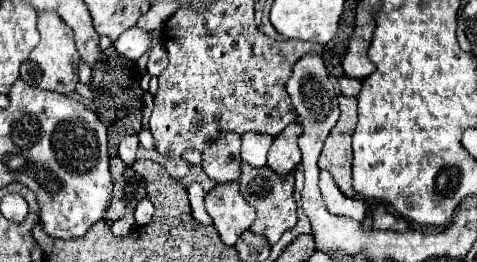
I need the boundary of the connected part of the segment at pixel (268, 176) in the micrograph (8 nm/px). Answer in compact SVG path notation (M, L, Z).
M247 163L241 165L241 177L239 177L241 195L257 211L257 219L251 225L251 231L267 237L269 245L275 245L279 241L279 237L283 235L283 231L291 229L297 223L297 203L293 199L293 187L295 187L295 177L291 173L287 177L281 177L281 175L273 173L269 167L255 169Z

